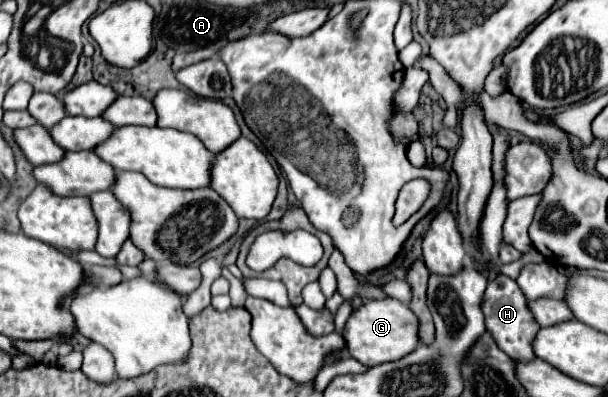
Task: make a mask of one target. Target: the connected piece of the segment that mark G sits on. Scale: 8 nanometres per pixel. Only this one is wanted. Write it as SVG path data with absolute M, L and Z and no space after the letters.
M386 297L386 299L374 299L362 307L358 307L350 319L346 321L344 327L344 339L346 339L346 349L348 353L358 359L362 365L372 367L378 363L386 363L386 361L396 361L408 353L412 353L418 343L420 343L420 323L416 321L416 315L412 313L412 309L394 299L394 297Z

